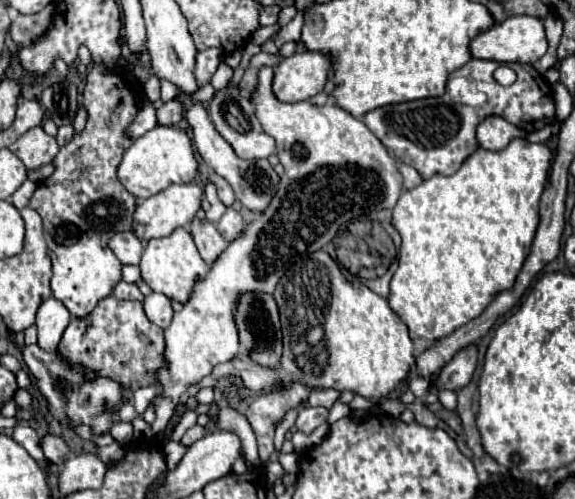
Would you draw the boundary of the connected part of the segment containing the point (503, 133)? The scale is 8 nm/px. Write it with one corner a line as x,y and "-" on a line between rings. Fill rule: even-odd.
501,116
485,118
477,128
479,146
485,150
503,150
513,138
525,138
525,130
503,120

